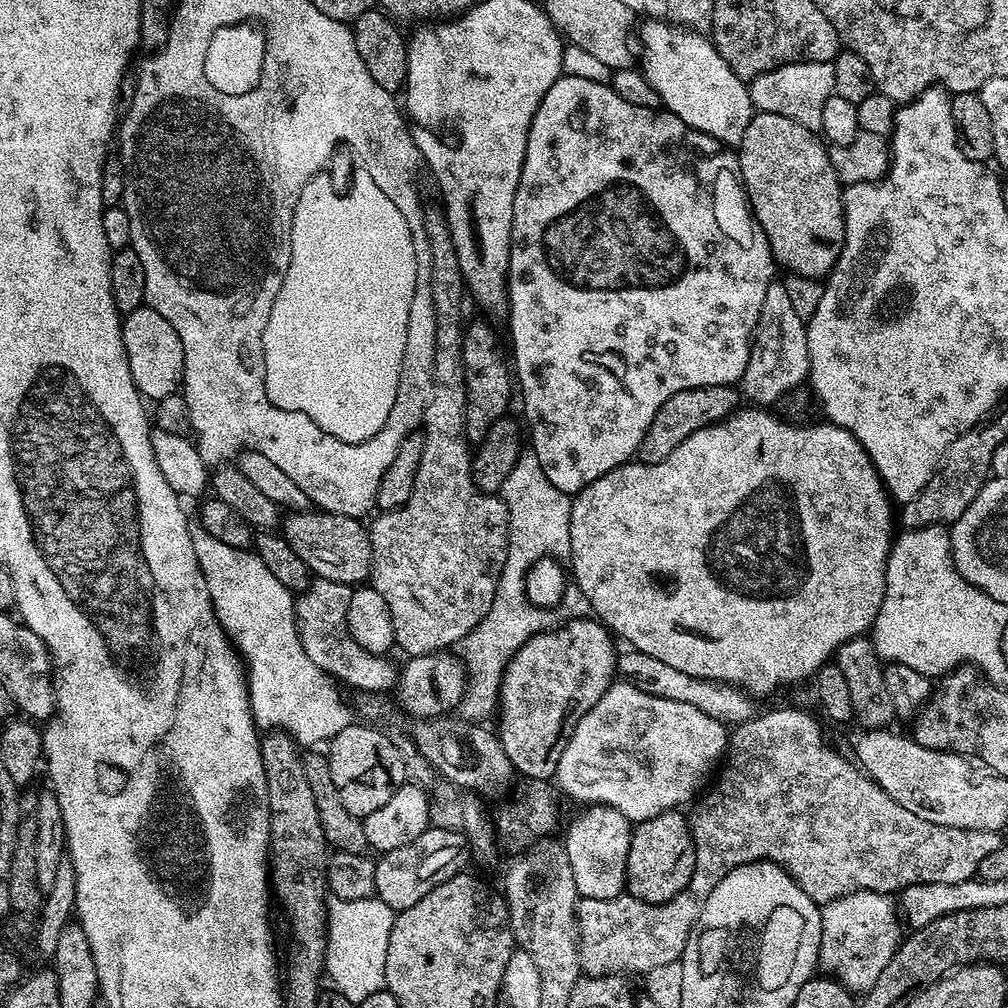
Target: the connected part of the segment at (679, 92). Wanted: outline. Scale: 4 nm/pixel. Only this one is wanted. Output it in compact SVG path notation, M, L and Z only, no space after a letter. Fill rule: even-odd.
M645 19L638 28L638 40L644 43L642 48L642 71L646 82L658 94L661 105L673 112L686 126L699 132L710 134L725 146L738 146L742 142L742 134L746 134L746 126L750 126L754 115L752 99L748 93L749 85L718 54L715 44L705 33L694 32L690 28L681 28L679 24L669 24L666 20Z

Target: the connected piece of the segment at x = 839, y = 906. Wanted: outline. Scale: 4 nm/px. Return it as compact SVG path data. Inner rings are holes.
M851 892L823 905L820 917L820 964L828 967L827 971L835 974L849 992L868 992L874 986L874 982L878 982L878 974L886 970L886 962L890 962L890 958L900 946L902 920L898 915L897 901L886 892Z

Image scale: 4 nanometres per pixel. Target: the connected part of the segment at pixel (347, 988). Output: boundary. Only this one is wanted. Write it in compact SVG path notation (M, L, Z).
M337 896L328 898L328 941L324 955L324 971L327 979L332 979L331 987L346 994L353 1006L358 1006L362 998L385 991L384 971L386 970L386 946L390 942L390 930L396 921L396 912L379 898L370 900L343 900Z

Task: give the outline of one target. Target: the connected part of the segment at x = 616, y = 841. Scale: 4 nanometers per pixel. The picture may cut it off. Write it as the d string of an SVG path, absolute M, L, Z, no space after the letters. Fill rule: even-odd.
M590 804L563 829L562 843L570 858L570 870L574 870L574 886L577 897L614 898L625 891L626 854L630 852L633 821L614 810L614 806Z

